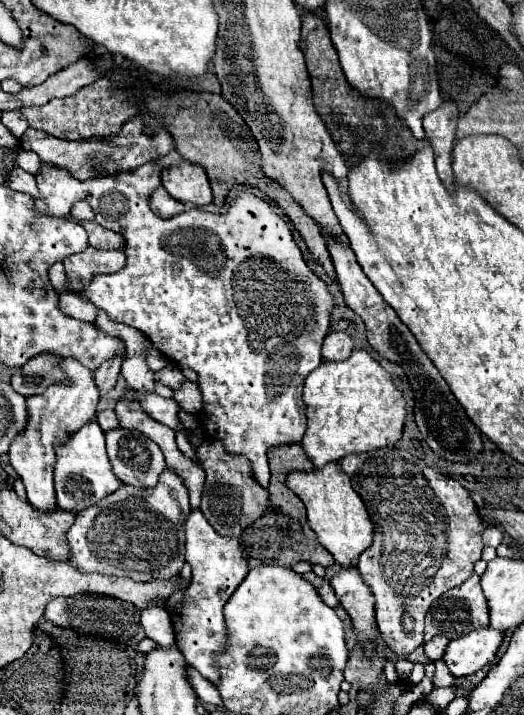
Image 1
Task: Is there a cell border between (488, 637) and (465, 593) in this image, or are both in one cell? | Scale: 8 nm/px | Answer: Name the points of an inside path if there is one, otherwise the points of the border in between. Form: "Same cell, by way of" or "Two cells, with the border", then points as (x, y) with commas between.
Two cells, with the border (451, 641), (456, 638), (461, 638), (462, 636), (469, 634), (470, 632), (473, 632), (476, 628), (486, 627), (487, 625), (489, 625)

